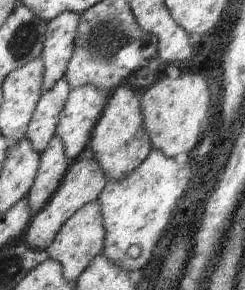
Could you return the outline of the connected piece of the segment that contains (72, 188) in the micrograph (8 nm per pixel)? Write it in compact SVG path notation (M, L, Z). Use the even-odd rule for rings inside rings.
M92 148L85 149L82 152L82 156L71 163L58 192L51 197L51 200L43 207L41 212L33 216L30 226L21 240L25 240L32 249L49 250L63 225L87 203L97 201L103 189L106 188L108 181L106 174L102 171L102 167L94 161Z

